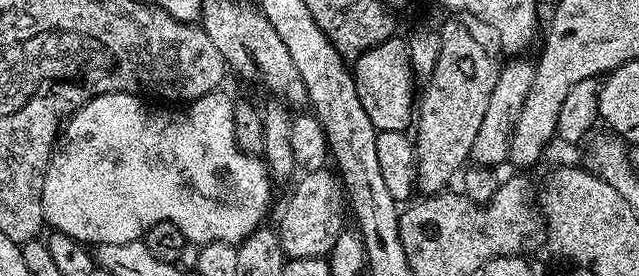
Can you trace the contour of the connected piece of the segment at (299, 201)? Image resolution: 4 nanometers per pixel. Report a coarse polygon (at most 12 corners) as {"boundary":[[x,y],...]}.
{"boundary":[[308,170],[280,216],[280,248],[327,257],[345,227],[342,185]]}

